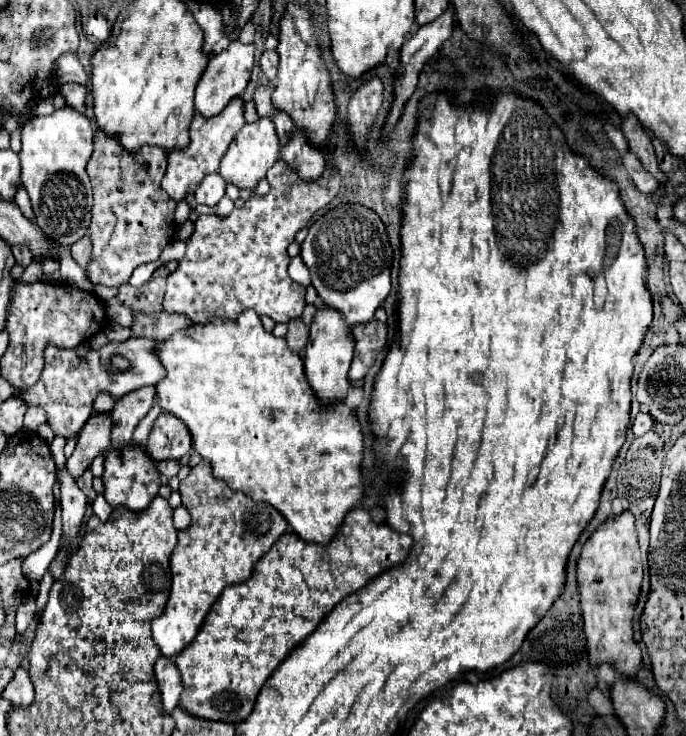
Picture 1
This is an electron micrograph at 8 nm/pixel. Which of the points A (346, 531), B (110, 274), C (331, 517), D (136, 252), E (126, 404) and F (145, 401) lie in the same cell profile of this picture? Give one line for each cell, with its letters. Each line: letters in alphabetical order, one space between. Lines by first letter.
A
B D
C
E F

